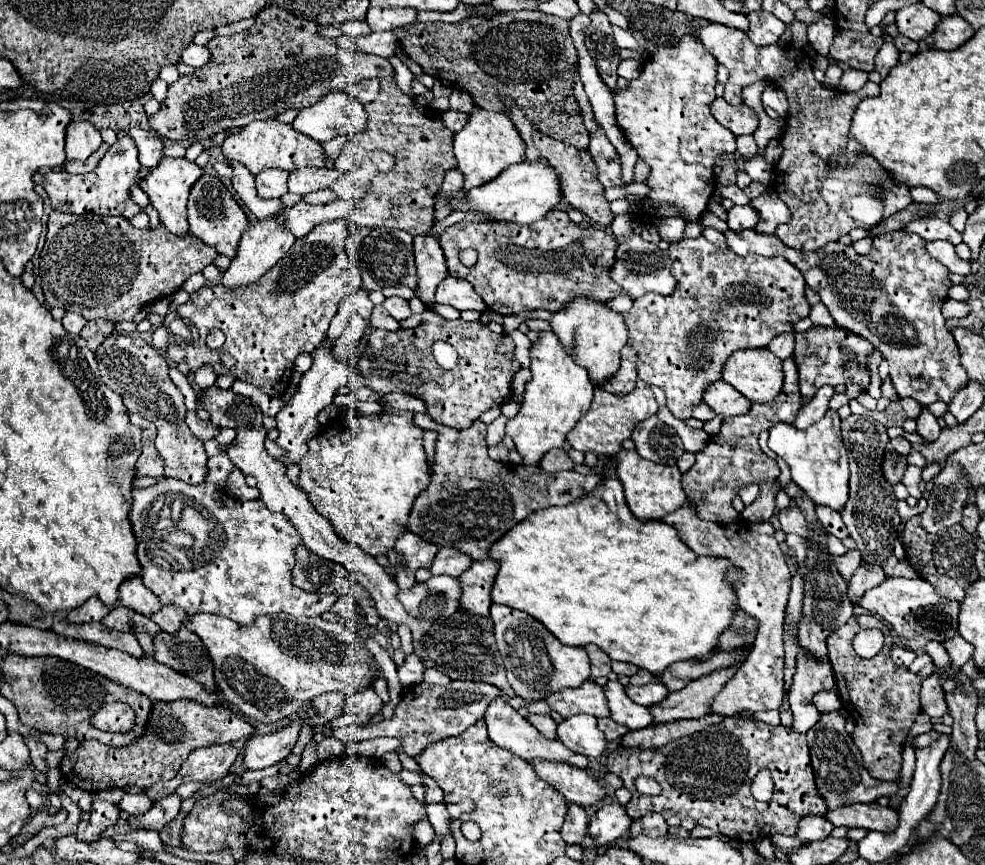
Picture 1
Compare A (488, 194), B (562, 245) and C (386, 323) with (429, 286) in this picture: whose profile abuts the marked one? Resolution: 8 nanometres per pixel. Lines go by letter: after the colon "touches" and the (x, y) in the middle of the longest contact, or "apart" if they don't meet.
A: apart
B: touches (444, 256)
C: apart

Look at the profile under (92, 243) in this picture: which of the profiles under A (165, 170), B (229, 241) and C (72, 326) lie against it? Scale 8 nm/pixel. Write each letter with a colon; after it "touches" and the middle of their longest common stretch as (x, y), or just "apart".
A: touches (172, 232)
B: touches (204, 243)
C: touches (78, 313)

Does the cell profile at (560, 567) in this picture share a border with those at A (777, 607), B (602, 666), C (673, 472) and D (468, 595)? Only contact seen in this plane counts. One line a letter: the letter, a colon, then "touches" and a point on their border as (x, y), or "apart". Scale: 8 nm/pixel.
A: touches (707, 556)
B: touches (600, 649)
C: touches (630, 508)
D: touches (494, 578)

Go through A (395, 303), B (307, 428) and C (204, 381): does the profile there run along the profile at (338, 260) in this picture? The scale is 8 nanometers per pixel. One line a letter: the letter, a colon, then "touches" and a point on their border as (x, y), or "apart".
A: apart
B: touches (317, 347)
C: touches (210, 367)

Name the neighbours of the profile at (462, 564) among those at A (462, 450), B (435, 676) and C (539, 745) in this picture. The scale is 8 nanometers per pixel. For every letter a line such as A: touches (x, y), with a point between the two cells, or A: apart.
A: touches (458, 551)
B: apart
C: apart

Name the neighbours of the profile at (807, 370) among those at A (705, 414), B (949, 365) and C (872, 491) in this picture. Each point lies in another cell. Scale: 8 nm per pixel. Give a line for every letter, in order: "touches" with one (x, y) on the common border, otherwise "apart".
A: apart
B: touches (858, 335)
C: apart

